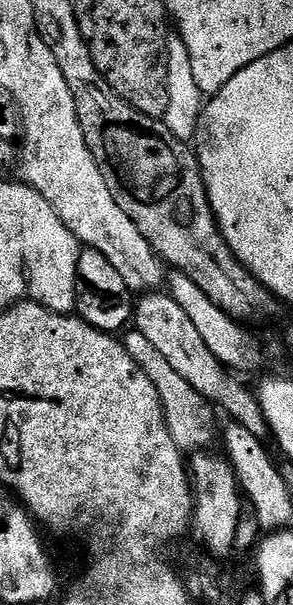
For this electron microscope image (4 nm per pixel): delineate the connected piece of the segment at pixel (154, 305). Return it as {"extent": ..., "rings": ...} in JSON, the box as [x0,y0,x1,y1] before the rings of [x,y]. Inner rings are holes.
{"extent":[133,291,270,440],"rings":[[[159,291],[144,294],[136,302],[133,325],[160,350],[165,361],[189,382],[197,393],[201,393],[204,399],[216,408],[223,407],[232,422],[240,423],[258,439],[264,440],[270,434],[270,427],[260,407],[258,396],[252,390],[250,392],[238,380],[240,378],[210,352],[209,345],[202,340],[194,322],[186,316],[181,305],[173,301],[170,294]]]}

